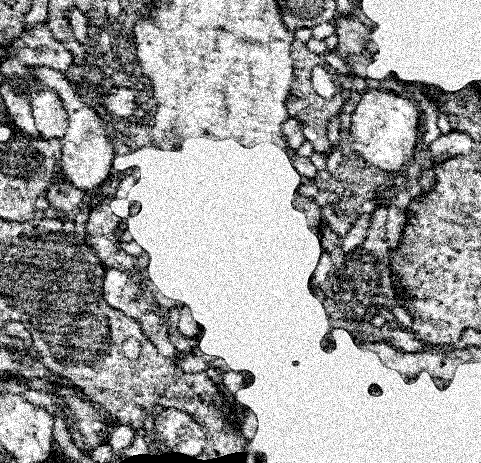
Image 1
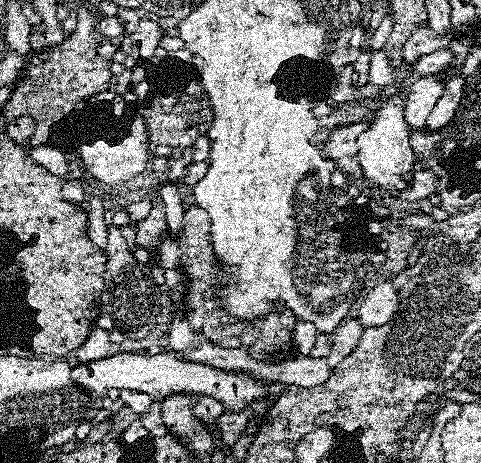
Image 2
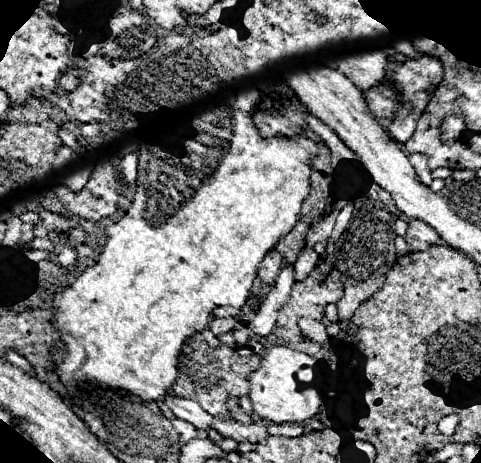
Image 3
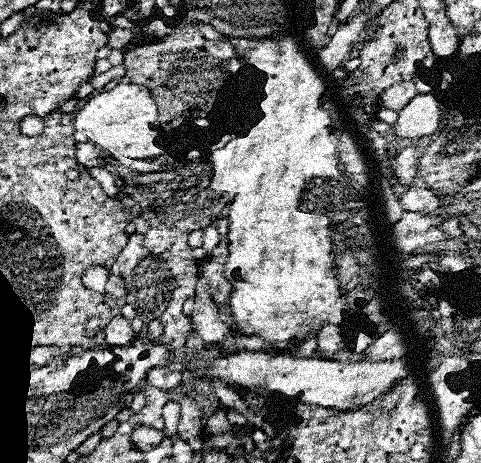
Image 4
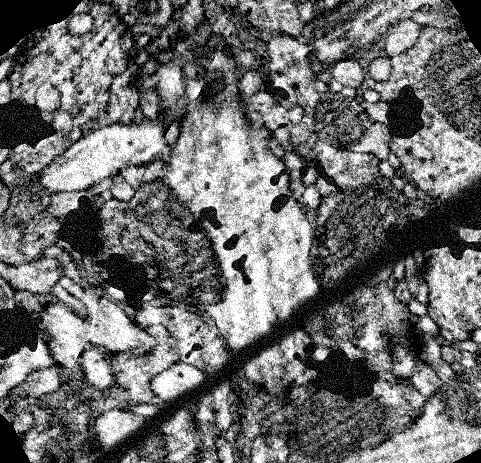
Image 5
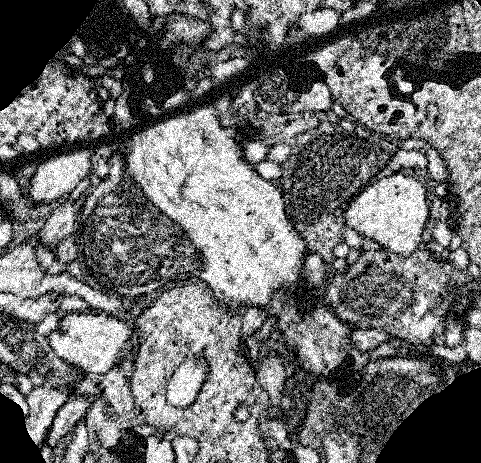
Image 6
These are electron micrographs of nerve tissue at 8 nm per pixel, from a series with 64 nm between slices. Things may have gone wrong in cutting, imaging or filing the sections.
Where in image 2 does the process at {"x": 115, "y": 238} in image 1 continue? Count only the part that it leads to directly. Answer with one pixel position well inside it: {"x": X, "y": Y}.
{"x": 400, "y": 242}

